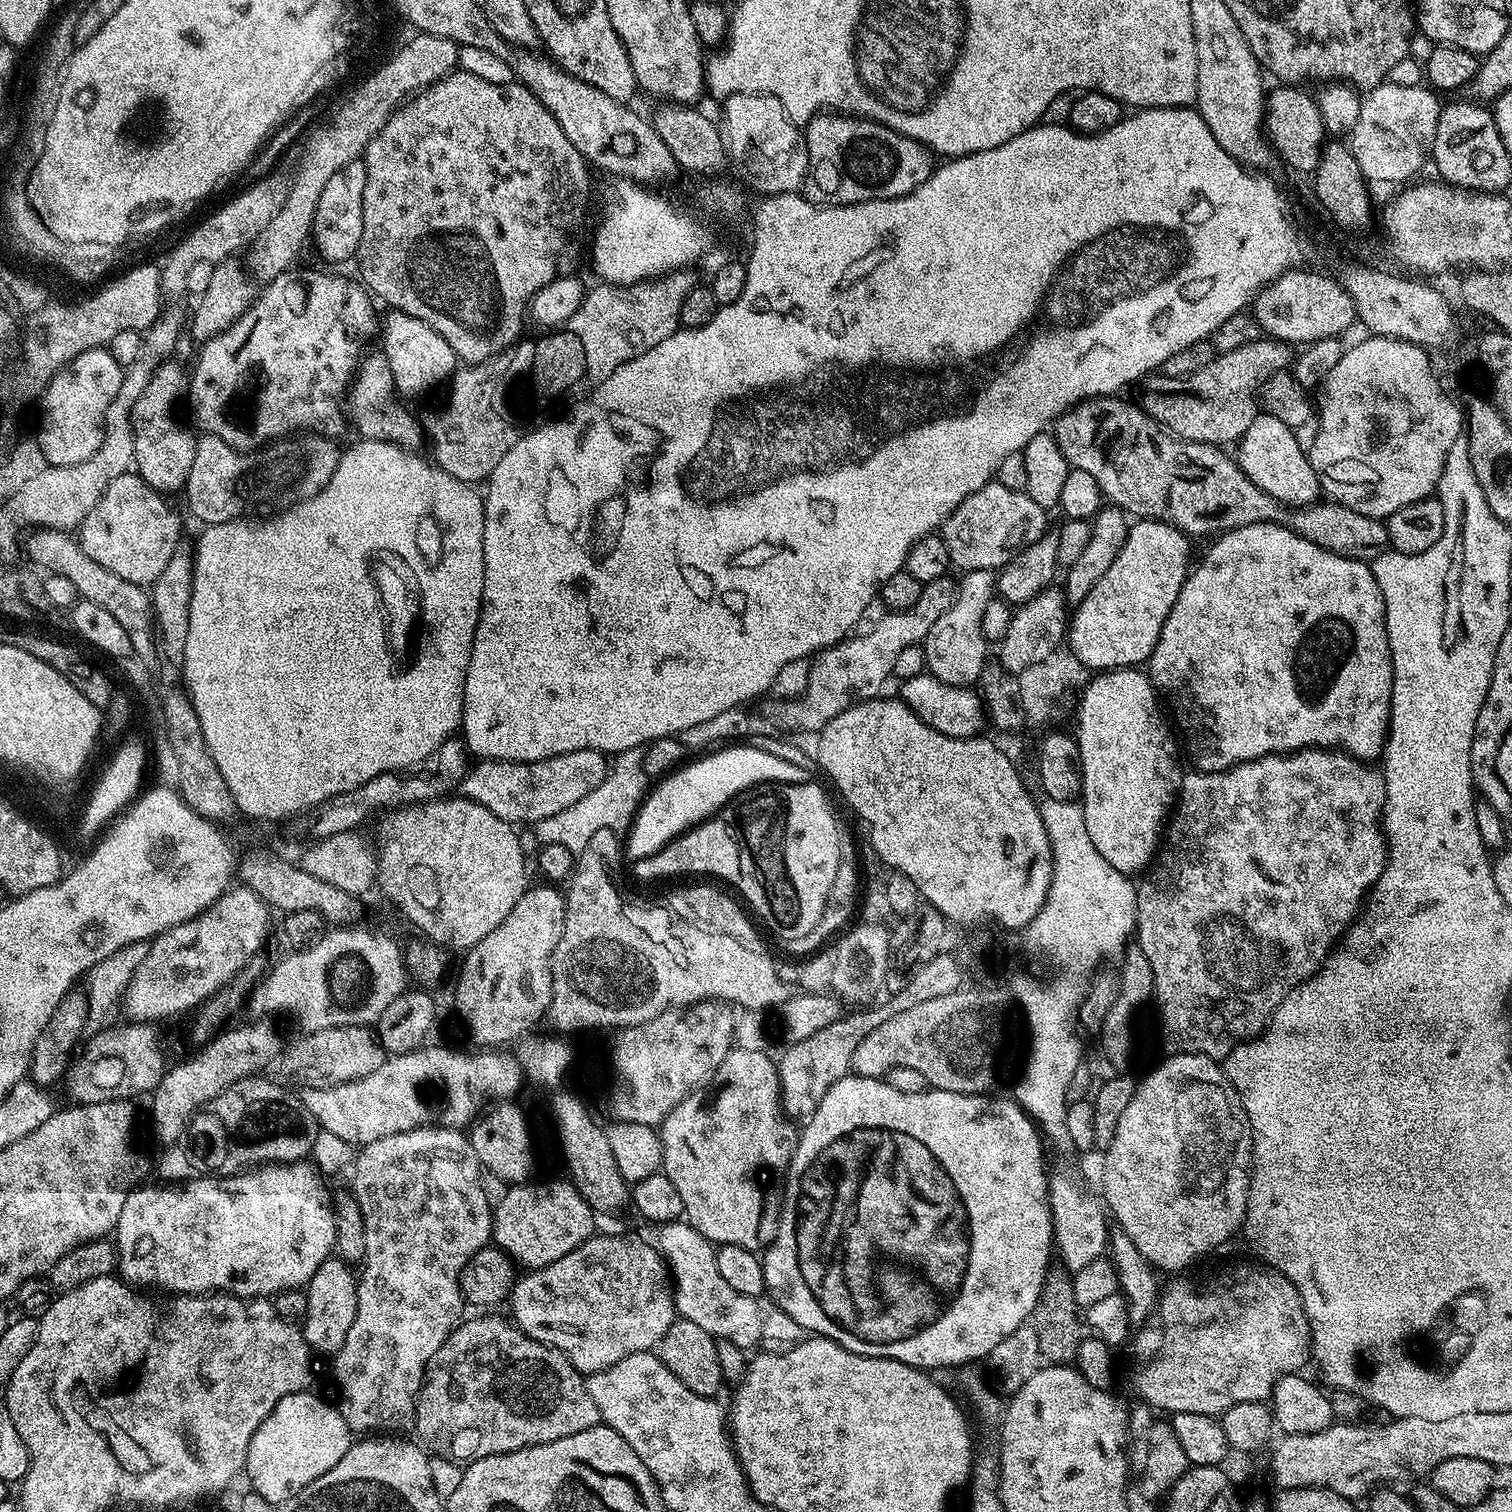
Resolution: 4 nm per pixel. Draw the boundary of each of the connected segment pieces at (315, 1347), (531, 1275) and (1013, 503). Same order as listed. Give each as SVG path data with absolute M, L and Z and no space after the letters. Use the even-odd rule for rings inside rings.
M329 1258L309 1278L306 1291L306 1314L302 1317L304 1337L308 1339L308 1347L313 1353L329 1352L335 1354L346 1342L346 1334L350 1334L350 1326L354 1326L354 1318L358 1314L358 1276L345 1261Z
M594 1234L589 1240L582 1242L574 1250L570 1250L570 1254L558 1258L558 1262L550 1262L550 1266L529 1271L524 1274L524 1277L521 1275L515 1281L510 1295L510 1303L512 1302L510 1319L512 1323L530 1338L548 1344L551 1348L560 1349L568 1357L570 1363L582 1374L606 1370L610 1366L614 1366L614 1362L622 1362L622 1358L630 1358L630 1354L653 1351L659 1345L671 1324L678 1319L678 1313L673 1289L669 1287L670 1273L666 1267L666 1261L649 1241L648 1244L644 1240L631 1240L628 1236L600 1236L600 1234Z
M990 483L982 486L956 507L953 512L944 519L942 525L942 535L946 546L950 550L950 558L955 567L960 567L964 572L974 570L999 570L1004 565L1009 564L1023 548L1029 548L1034 542L1038 542L1049 531L1049 513L1034 498L1030 498L1027 492L1010 490L1006 486L998 483Z

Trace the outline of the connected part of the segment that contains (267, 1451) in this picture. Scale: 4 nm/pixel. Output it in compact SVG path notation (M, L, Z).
M305 1390L282 1398L282 1402L278 1402L278 1406L274 1406L274 1410L270 1410L270 1414L262 1422L262 1426L258 1426L254 1438L250 1438L246 1477L248 1476L249 1482L252 1483L249 1484L251 1491L262 1494L262 1498L266 1498L266 1502L270 1502L274 1506L285 1504L306 1486L310 1486L310 1482L322 1478L322 1474L326 1474L326 1470L338 1466L338 1462L346 1454L346 1450L351 1448L354 1443L353 1433L342 1418L339 1407L332 1405L331 1408L326 1401L319 1400L310 1393L311 1391Z

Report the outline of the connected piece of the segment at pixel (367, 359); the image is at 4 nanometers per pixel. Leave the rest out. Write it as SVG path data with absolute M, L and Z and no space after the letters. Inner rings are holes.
M383 351L365 355L361 359L356 375L346 393L346 412L352 415L352 424L361 432L365 440L388 440L399 448L416 450L420 443L425 443L425 425L407 408L396 390L394 374L390 362Z

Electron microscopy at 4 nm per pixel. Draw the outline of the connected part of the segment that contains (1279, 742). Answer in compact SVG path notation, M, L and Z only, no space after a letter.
M1251 524L1250 526L1242 526L1235 528L1229 532L1217 535L1211 541L1212 545L1208 548L1208 553L1199 560L1191 569L1188 580L1182 586L1182 590L1178 594L1178 602L1174 602L1174 606L1170 610L1170 614L1166 618L1166 622L1162 626L1162 634L1158 638L1158 642L1154 646L1152 656L1146 661L1146 671L1148 677L1152 679L1157 693L1172 707L1171 719L1176 719L1175 727L1184 731L1184 740L1182 736L1182 744L1188 747L1188 756L1192 759L1191 767L1201 772L1221 772L1227 768L1233 768L1236 764L1241 764L1247 760L1254 758L1262 758L1263 756L1271 756L1273 754L1291 754L1299 752L1301 748L1330 748L1347 752L1348 755L1356 757L1358 760L1365 762L1376 762L1381 759L1384 751L1384 742L1388 738L1388 719L1390 718L1390 710L1392 709L1392 655L1390 654L1390 642L1388 641L1388 631L1386 630L1386 610L1384 609L1384 599L1382 598L1382 590L1378 586L1378 582L1374 578L1371 567L1363 560L1351 560L1345 556L1334 554L1330 550L1326 550L1322 546L1318 546L1314 542L1310 542L1306 538L1302 538L1298 534L1294 534L1289 528L1283 528L1280 524Z

